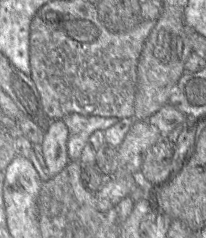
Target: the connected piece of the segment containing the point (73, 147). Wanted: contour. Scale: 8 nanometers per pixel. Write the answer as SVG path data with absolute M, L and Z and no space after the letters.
M70 113L62 118L68 128L67 153L70 161L79 161L89 136L96 130L106 130L119 121L117 117L83 116Z

